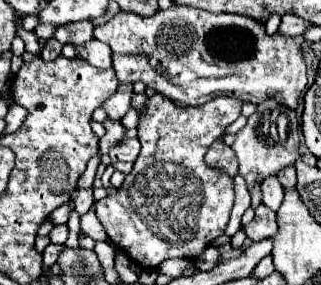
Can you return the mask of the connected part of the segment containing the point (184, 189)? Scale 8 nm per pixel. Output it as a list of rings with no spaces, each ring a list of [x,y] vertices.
[[[154,94],[152,98],[148,98],[146,108],[144,108],[144,116],[140,116],[140,124],[138,124],[138,140],[142,142],[142,150],[140,150],[140,154],[138,154],[138,158],[136,158],[136,162],[134,162],[134,168],[132,168],[130,174],[126,174],[124,184],[118,188],[118,192],[116,192],[114,196],[106,196],[106,198],[102,198],[102,200],[96,204],[96,216],[98,216],[100,222],[104,224],[108,238],[110,238],[126,256],[130,256],[130,260],[134,260],[134,262],[140,264],[142,268],[156,268],[158,262],[162,262],[162,260],[166,260],[166,258],[190,258],[190,260],[196,260],[196,258],[204,252],[204,248],[206,248],[214,238],[218,238],[218,236],[224,234],[226,224],[228,224],[230,210],[232,210],[232,206],[234,206],[234,182],[232,182],[224,172],[216,172],[216,170],[208,168],[206,162],[204,162],[204,154],[208,152],[210,144],[212,144],[216,138],[220,138],[220,136],[224,134],[226,126],[230,126],[230,124],[240,116],[240,108],[242,108],[242,102],[236,100],[236,98],[230,98],[230,96],[212,98],[212,100],[208,100],[206,104],[196,106],[196,108],[190,108],[190,106],[182,108],[182,106],[176,106],[172,100],[168,100],[168,98],[162,96],[162,94]]]

